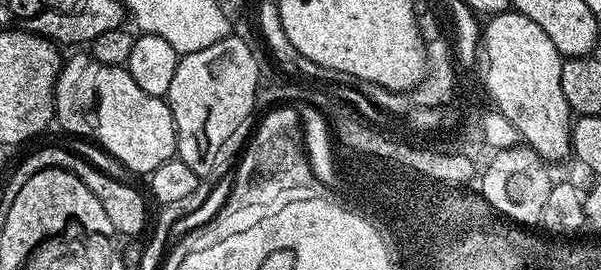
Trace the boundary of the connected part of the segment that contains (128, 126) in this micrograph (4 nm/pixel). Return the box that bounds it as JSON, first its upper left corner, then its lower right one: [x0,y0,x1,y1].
[55,54,176,176]

